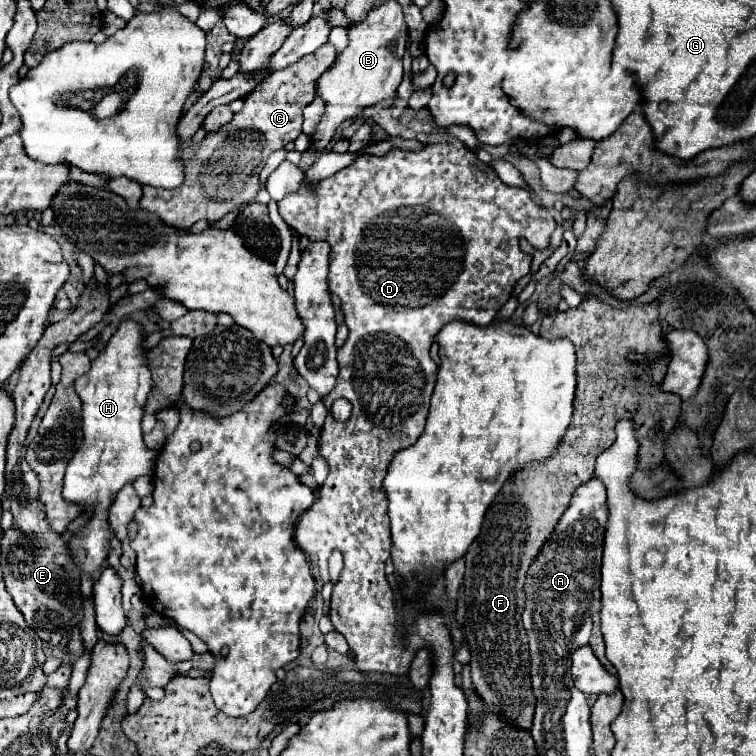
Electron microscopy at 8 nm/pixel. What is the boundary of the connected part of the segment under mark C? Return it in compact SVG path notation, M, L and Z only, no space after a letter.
M323 44L317 48L317 52L301 58L297 64L291 64L289 68L279 68L273 72L265 82L261 82L249 96L245 96L245 106L241 112L233 116L225 128L219 132L213 132L203 138L197 154L193 146L185 148L185 182L175 188L175 190L165 190L165 188L155 188L155 186L143 186L143 196L139 200L139 206L155 212L167 222L169 226L175 228L191 228L197 220L221 220L227 212L231 212L239 204L247 204L255 200L259 192L259 172L265 166L265 160L269 158L271 152L285 148L287 142L293 142L301 134L301 124L303 124L303 108L309 106L315 100L315 88L313 80L317 80L337 58L337 50L333 44Z

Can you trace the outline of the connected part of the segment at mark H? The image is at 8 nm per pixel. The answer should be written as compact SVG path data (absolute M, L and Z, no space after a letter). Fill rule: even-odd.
M125 320L99 358L91 362L91 370L75 380L75 390L83 400L83 444L67 466L63 496L69 502L83 504L85 510L93 508L87 526L69 540L73 560L77 560L79 568L89 576L99 574L109 554L113 530L107 522L107 512L113 496L117 496L127 482L155 472L157 452L149 450L141 438L143 406L153 388L151 372L145 364L147 352L141 348L143 340L143 328L133 320Z

